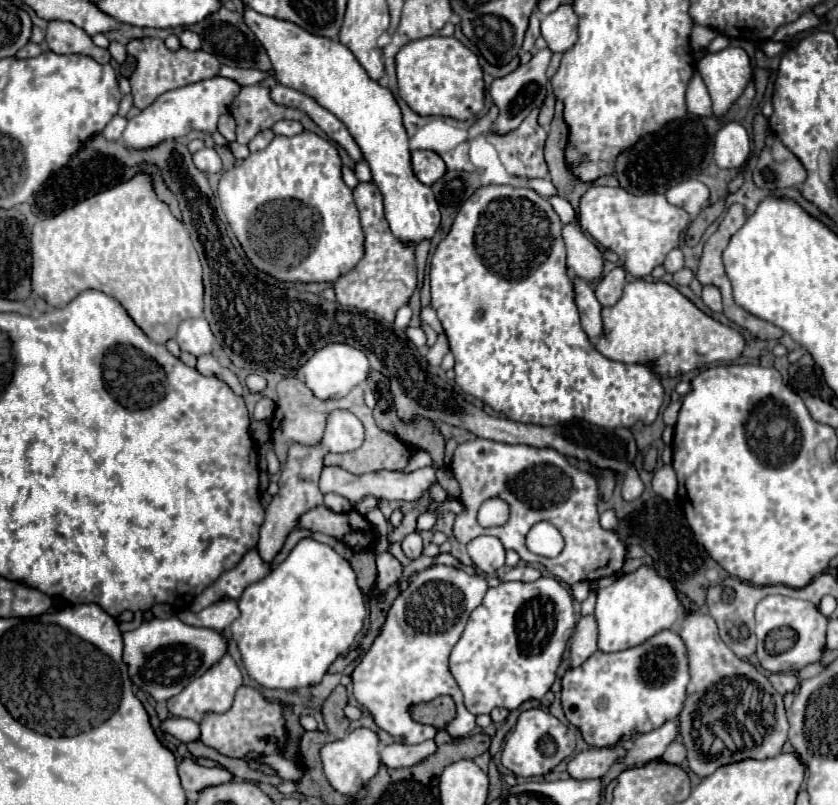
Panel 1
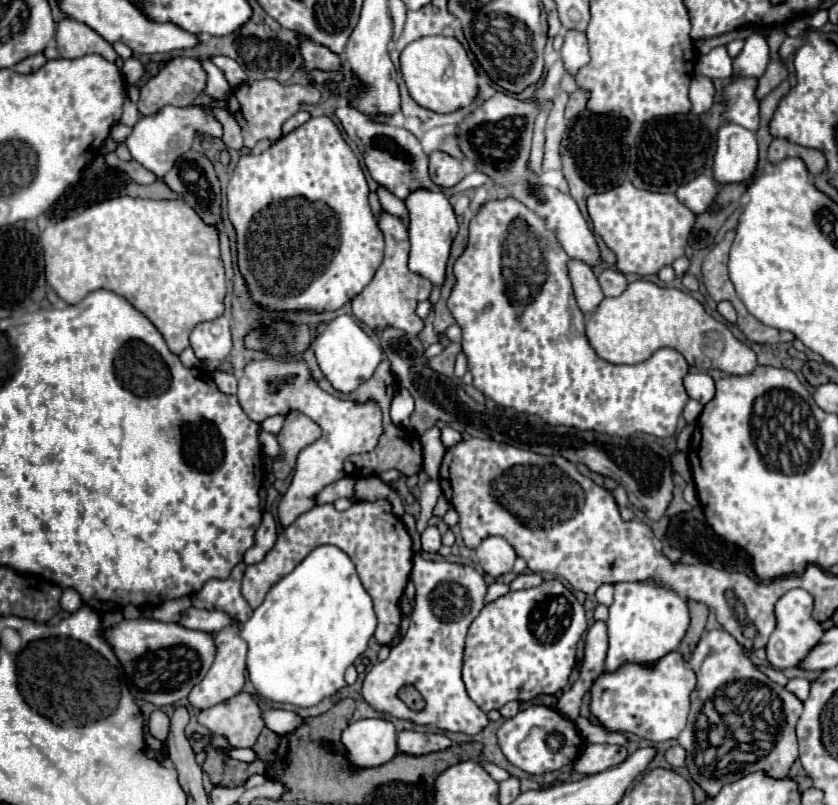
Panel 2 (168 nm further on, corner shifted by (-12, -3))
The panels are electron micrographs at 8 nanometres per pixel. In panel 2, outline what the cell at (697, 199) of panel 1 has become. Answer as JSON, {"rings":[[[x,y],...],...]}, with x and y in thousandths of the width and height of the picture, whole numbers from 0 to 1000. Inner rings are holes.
{"rings":[[[832,217],[825,227],[810,232],[805,242],[817,257],[822,257],[829,267],[834,267],[844,262],[844,257],[853,250],[856,232],[846,217]]]}

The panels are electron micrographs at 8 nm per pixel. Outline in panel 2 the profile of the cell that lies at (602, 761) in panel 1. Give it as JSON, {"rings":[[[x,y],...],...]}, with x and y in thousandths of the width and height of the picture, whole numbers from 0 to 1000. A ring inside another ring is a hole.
{"rings":[[[700,923],[686,945],[686,958],[696,963],[708,963],[743,948],[743,943],[748,943],[748,933],[741,925]]]}

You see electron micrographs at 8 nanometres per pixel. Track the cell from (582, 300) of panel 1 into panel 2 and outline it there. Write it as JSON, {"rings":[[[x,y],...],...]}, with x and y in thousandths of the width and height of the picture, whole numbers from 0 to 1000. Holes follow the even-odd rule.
{"rings":[[[679,322],[677,337],[679,337],[681,352],[684,352],[684,361],[686,361],[691,384],[696,389],[705,389],[722,369],[715,352],[712,352],[708,334],[700,327],[696,327],[693,322]]]}

